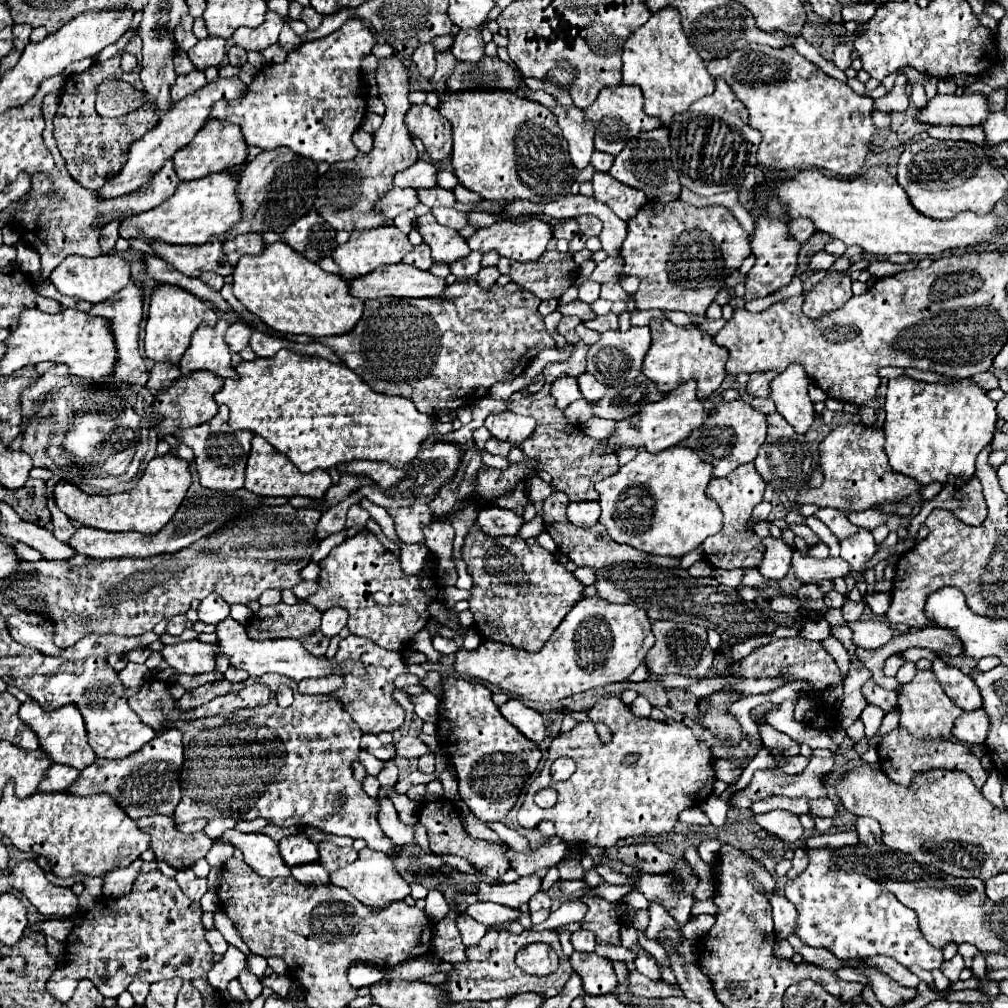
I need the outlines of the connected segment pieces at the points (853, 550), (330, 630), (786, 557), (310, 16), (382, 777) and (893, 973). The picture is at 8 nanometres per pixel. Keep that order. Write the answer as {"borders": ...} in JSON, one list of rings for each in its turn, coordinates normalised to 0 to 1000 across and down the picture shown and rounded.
{"borders":[[[[852,524],[846,534],[838,534],[834,538],[834,554],[844,560],[846,567],[852,567],[860,556],[870,548],[870,540],[866,538],[864,526]]],[[[326,603],[320,607],[320,617],[318,617],[318,627],[328,633],[336,629],[336,625],[344,619],[344,607],[340,603]]],[[[765,532],[757,534],[757,542],[759,542],[759,550],[753,560],[753,567],[765,575],[779,573],[785,560],[785,544],[777,536]]],[[[303,6],[303,8],[301,8],[301,16],[299,16],[299,20],[301,20],[309,30],[313,30],[313,28],[318,24],[320,16],[318,16],[318,14],[314,14],[309,6]]],[[[384,754],[384,756],[382,756],[382,762],[374,768],[374,774],[378,776],[378,782],[380,782],[382,790],[386,790],[390,778],[396,774],[396,772],[394,772],[394,760],[392,760],[390,754]]],[[[868,948],[868,950],[860,950],[860,954],[864,954],[864,958],[874,958],[876,964],[882,964],[882,968],[892,974],[894,978],[902,978],[902,980],[908,980],[912,976],[912,970],[900,962],[898,958],[894,958],[892,954],[884,952],[884,950],[878,950],[878,948]]]]}

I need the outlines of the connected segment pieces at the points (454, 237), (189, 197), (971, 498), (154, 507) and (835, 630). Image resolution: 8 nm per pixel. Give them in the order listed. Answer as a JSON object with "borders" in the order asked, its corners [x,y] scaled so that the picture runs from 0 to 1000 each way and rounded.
{"borders":[[[[428,210],[414,216],[414,230],[420,234],[420,240],[428,246],[428,254],[432,260],[447,262],[467,250],[463,238],[455,234],[453,228],[438,224]]],[[[241,165],[207,173],[197,179],[180,181],[174,192],[160,204],[130,214],[120,220],[118,232],[122,236],[142,236],[160,238],[168,242],[201,242],[209,236],[221,236],[235,220],[239,220],[239,200],[235,196],[235,181],[239,177]]],[[[967,472],[961,474],[961,478],[951,478],[951,474],[941,474],[936,486],[926,496],[914,502],[914,516],[918,516],[926,504],[938,504],[947,514],[963,522],[971,522],[979,512],[979,502],[973,490],[973,478]]],[[[164,450],[164,452],[154,452],[148,458],[144,470],[138,474],[136,482],[130,484],[128,488],[108,490],[108,492],[84,490],[74,480],[61,476],[55,480],[53,490],[55,490],[55,498],[57,498],[59,506],[82,522],[108,526],[108,528],[134,526],[134,528],[142,528],[142,530],[154,530],[172,514],[172,510],[180,502],[188,482],[189,482],[189,470],[188,470],[186,456],[176,454],[172,450]]],[[[841,621],[824,622],[824,629],[830,633],[841,645],[846,661],[855,662],[857,659],[852,657],[848,649],[849,641],[845,638],[846,627]]]]}

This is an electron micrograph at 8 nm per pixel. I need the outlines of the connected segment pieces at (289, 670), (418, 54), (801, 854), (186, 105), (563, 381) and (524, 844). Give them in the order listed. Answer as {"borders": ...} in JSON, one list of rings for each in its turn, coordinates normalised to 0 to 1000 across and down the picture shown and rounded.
{"borders":[[[[223,613],[215,620],[215,633],[217,633],[217,649],[225,649],[229,661],[235,661],[239,665],[245,665],[247,671],[257,673],[263,667],[273,667],[287,671],[293,677],[299,677],[303,673],[316,673],[316,671],[326,671],[326,669],[354,669],[362,671],[362,663],[354,655],[342,655],[342,657],[332,657],[330,653],[324,651],[311,651],[307,649],[299,637],[295,635],[249,635],[241,621],[233,617],[231,613]]],[[[424,42],[422,46],[416,46],[410,52],[410,62],[414,63],[418,75],[428,77],[432,73],[432,46],[428,42]]],[[[791,841],[791,843],[789,843],[789,849],[787,849],[787,859],[785,859],[785,863],[781,865],[781,871],[789,871],[791,867],[795,867],[795,865],[801,861],[801,857],[803,857],[803,847],[801,847],[801,843],[799,843],[799,841]]],[[[215,75],[211,81],[207,81],[205,85],[201,85],[199,89],[188,93],[184,99],[178,99],[172,103],[170,111],[162,115],[162,119],[148,129],[142,137],[138,137],[136,141],[132,141],[132,145],[128,147],[126,153],[126,161],[120,165],[120,169],[116,173],[112,173],[112,177],[108,177],[108,181],[104,181],[104,185],[100,185],[100,188],[96,188],[96,196],[116,196],[116,194],[124,194],[128,192],[128,188],[134,188],[136,185],[140,185],[150,173],[154,173],[164,159],[172,157],[172,153],[182,147],[184,143],[188,143],[191,139],[191,135],[195,133],[195,129],[203,123],[205,115],[207,115],[207,107],[217,101],[217,99],[233,99],[239,97],[239,93],[243,93],[245,85],[237,79],[237,75],[231,77],[221,77]]],[[[553,375],[549,381],[547,381],[547,393],[553,397],[553,405],[555,407],[561,407],[566,399],[578,395],[576,393],[576,387],[572,387],[572,377],[570,375]]],[[[483,815],[483,819],[487,819],[487,823],[493,825],[495,831],[497,831],[499,835],[503,835],[509,843],[513,843],[513,845],[525,845],[525,843],[527,843],[525,833],[523,833],[521,829],[517,829],[513,823],[503,821],[499,815]]]]}

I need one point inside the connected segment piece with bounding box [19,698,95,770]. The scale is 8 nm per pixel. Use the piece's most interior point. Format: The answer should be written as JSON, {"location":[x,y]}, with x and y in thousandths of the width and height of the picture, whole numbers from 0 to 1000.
{"location":[61,727]}

